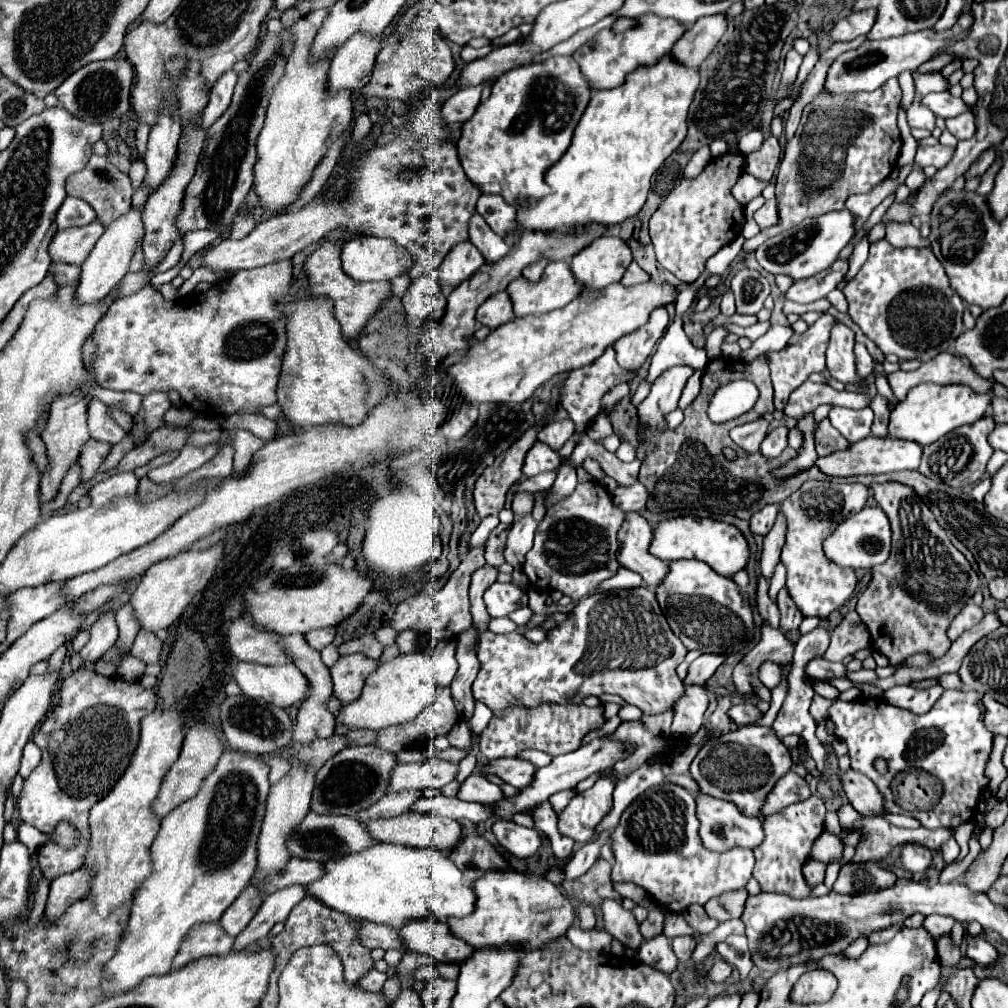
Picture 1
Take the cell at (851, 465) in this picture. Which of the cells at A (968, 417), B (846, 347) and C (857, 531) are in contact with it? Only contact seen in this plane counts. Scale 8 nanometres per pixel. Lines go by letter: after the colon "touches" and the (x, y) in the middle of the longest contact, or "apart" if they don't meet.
A: touches (906, 439)
B: apart
C: apart

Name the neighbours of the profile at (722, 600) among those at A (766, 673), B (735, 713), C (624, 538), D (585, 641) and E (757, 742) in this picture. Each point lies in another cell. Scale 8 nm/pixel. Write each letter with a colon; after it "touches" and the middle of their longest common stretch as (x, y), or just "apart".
A: apart
B: apart
C: touches (665, 577)
D: touches (668, 623)
E: apart

